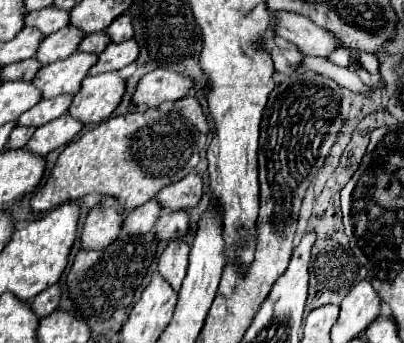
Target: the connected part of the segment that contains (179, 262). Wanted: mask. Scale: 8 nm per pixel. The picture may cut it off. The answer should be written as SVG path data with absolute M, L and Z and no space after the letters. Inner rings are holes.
M175 239L159 255L157 269L173 285L173 289L179 289L187 273L187 263L189 263L189 243Z

